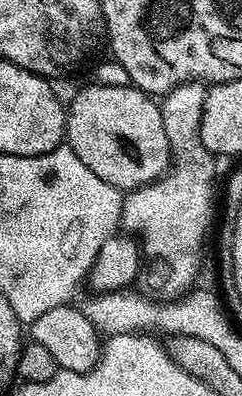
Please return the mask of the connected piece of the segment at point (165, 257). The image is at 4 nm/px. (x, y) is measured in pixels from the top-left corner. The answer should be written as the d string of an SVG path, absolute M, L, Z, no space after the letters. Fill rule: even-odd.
M187 81L165 94L161 108L173 164L158 181L130 190L123 199L122 228L136 238L143 237L141 251L146 261L141 281L152 294L163 299L178 298L196 284L199 263L194 251L211 221L211 208L217 205L217 189L211 186L215 181L213 154L203 146L199 134L207 91L204 82Z

